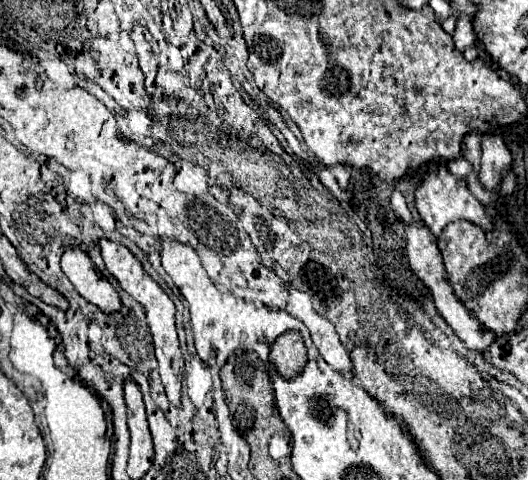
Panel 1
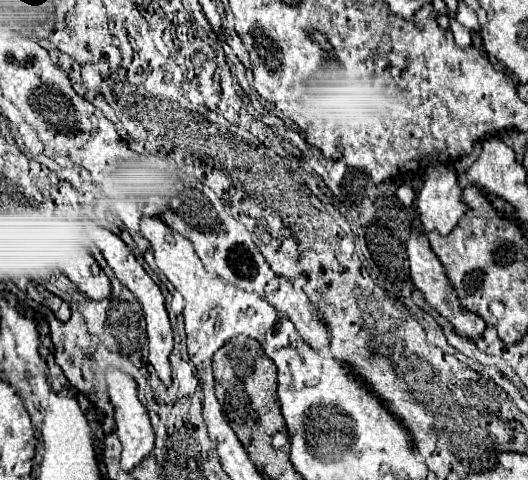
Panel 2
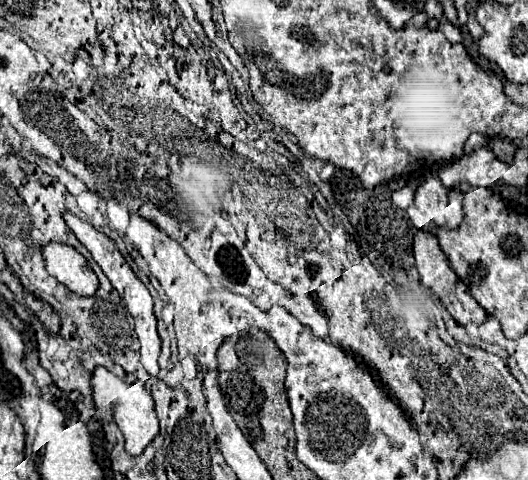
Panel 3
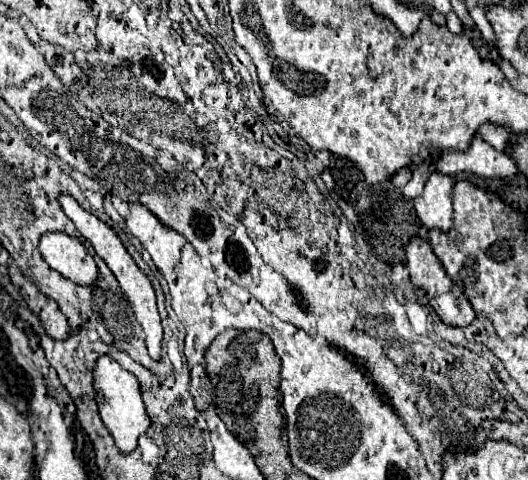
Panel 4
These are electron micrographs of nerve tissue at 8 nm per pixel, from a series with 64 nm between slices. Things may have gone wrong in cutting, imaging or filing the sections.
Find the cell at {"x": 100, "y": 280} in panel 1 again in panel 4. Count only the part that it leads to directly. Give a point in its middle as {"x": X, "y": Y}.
{"x": 66, "y": 255}

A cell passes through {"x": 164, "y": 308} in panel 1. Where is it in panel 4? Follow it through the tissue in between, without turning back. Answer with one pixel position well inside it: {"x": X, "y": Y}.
{"x": 110, "y": 248}

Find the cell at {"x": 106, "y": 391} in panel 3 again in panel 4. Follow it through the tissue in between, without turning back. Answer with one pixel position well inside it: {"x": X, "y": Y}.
{"x": 121, "y": 405}

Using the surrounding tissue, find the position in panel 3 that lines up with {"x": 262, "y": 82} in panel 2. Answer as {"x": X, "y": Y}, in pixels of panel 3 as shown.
{"x": 255, "y": 87}

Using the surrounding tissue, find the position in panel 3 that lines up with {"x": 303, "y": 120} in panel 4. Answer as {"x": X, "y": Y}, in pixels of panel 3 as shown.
{"x": 296, "y": 125}

